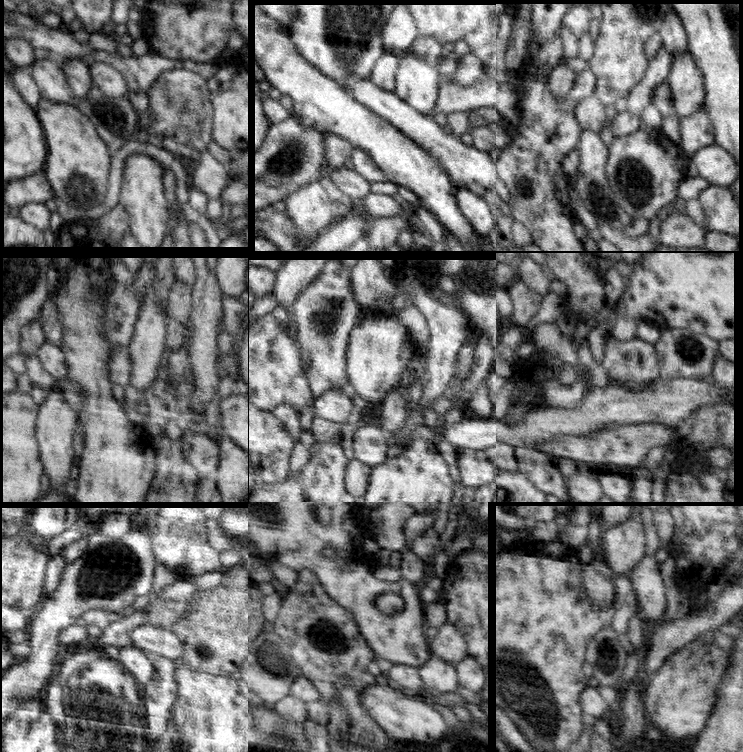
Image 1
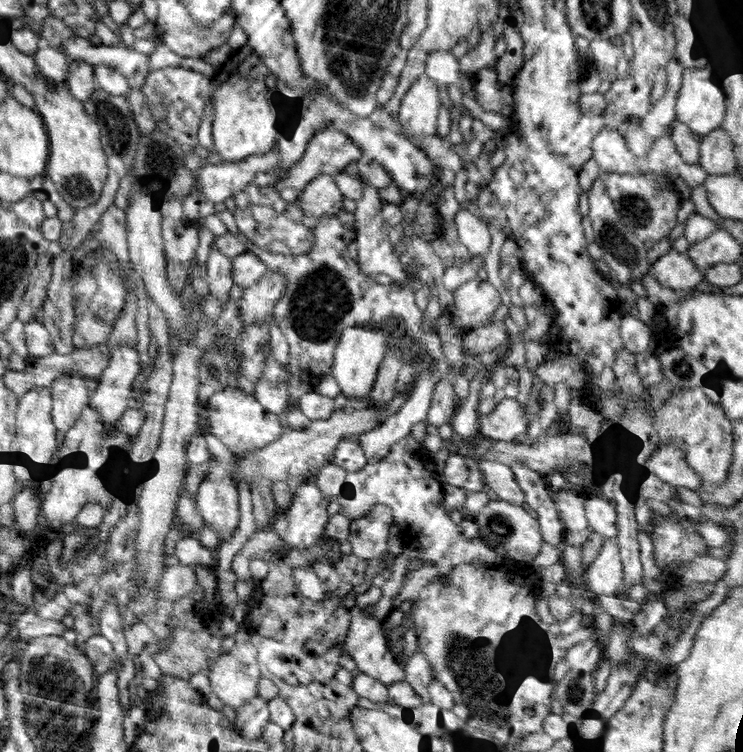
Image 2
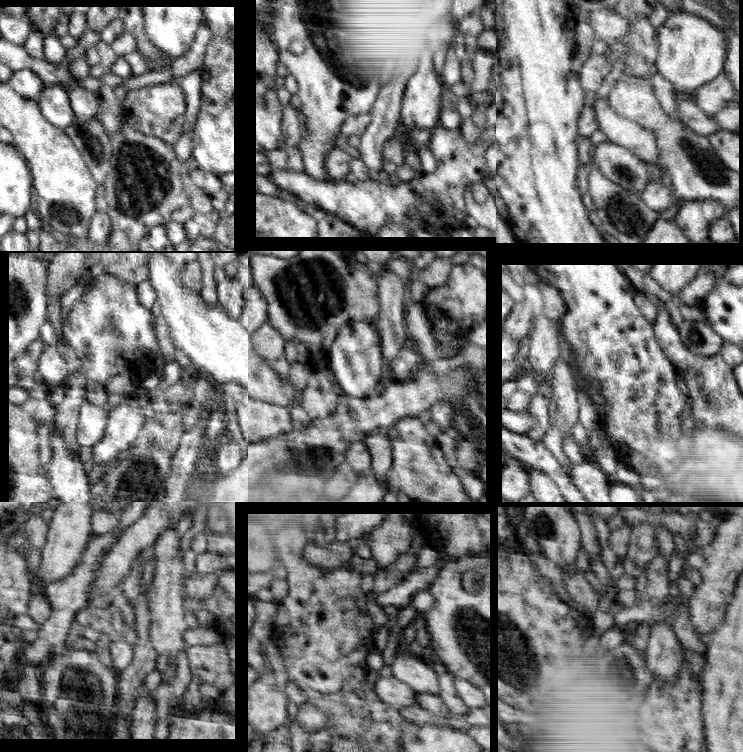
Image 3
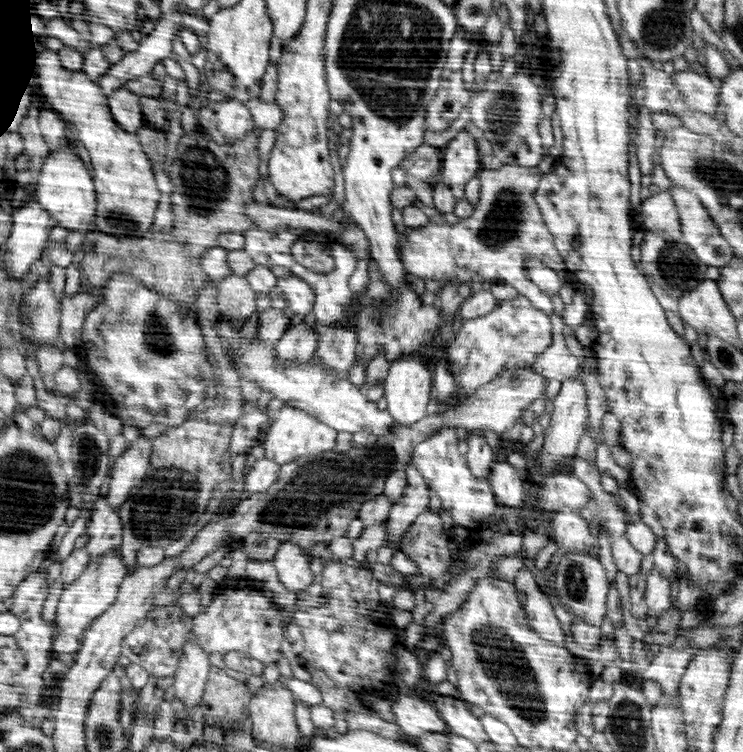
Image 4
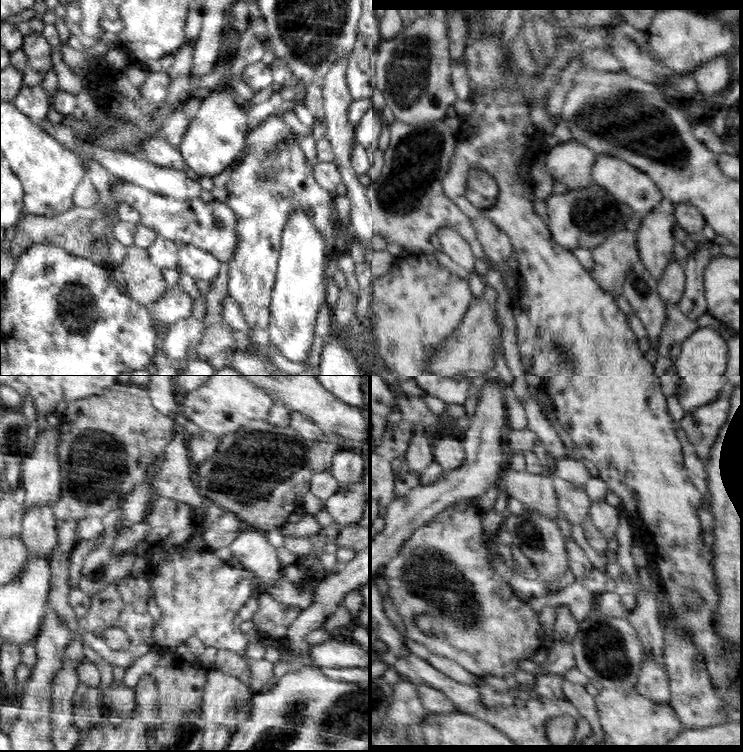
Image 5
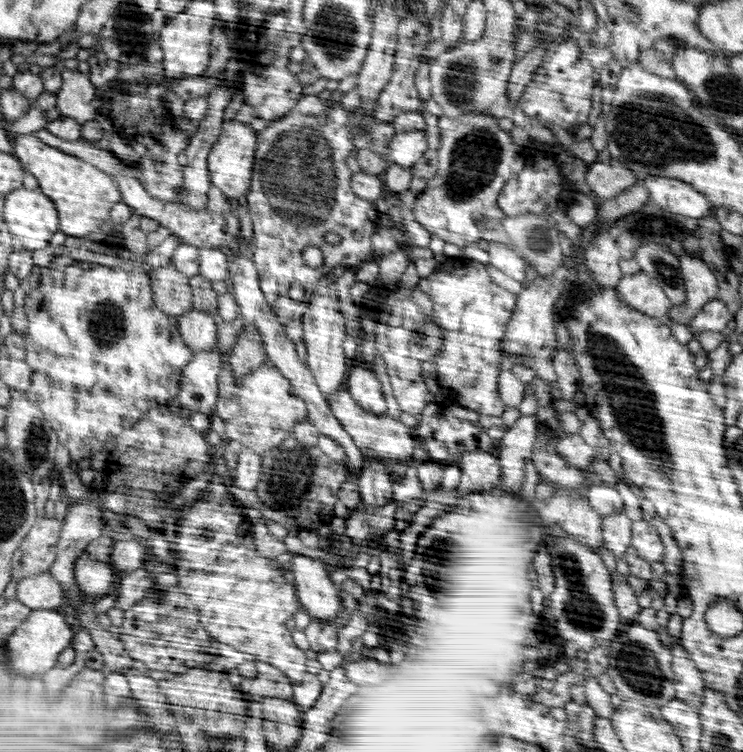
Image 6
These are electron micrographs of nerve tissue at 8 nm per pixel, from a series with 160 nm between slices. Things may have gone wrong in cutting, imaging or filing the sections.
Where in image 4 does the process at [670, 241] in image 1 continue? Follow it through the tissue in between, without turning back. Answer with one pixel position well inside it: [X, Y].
[705, 310]

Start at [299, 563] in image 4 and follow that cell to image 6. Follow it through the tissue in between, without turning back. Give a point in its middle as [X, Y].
[315, 591]

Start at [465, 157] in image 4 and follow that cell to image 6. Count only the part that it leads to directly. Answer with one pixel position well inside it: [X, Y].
[406, 149]

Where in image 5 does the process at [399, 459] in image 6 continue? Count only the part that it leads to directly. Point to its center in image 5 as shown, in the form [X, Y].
[343, 424]

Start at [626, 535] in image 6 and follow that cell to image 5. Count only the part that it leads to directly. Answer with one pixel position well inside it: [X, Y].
[574, 503]

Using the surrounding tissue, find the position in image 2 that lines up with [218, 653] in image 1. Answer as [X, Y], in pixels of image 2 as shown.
[183, 643]

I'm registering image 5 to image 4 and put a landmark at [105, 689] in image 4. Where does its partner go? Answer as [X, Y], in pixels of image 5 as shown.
[62, 682]

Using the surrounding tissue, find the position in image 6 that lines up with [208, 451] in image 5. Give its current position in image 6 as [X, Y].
[245, 467]

